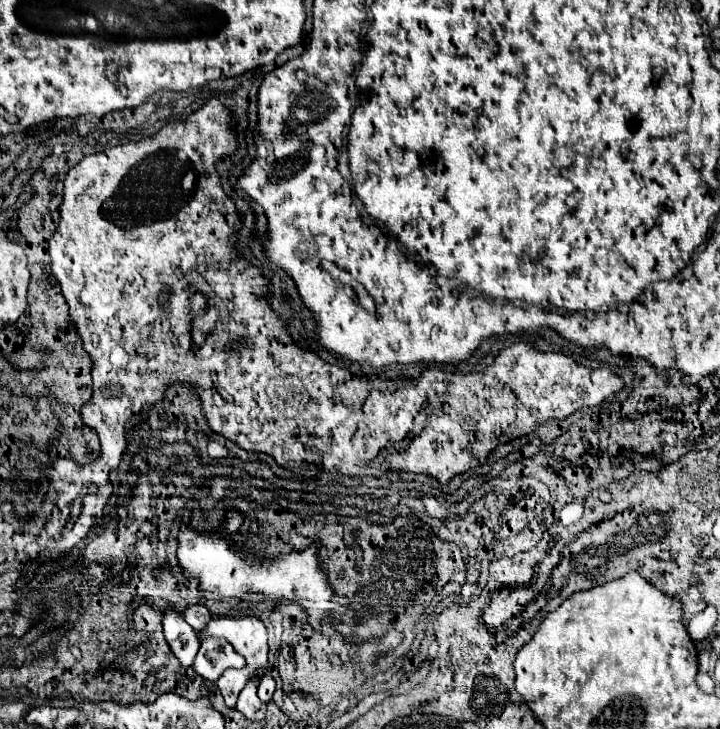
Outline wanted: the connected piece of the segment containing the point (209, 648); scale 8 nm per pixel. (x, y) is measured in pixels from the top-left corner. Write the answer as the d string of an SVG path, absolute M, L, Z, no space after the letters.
M205 637L201 641L201 649L195 657L193 669L205 677L205 679L217 679L221 675L221 671L235 667L241 669L245 665L245 659L233 649L231 643L227 643L225 639L217 639L217 637Z

